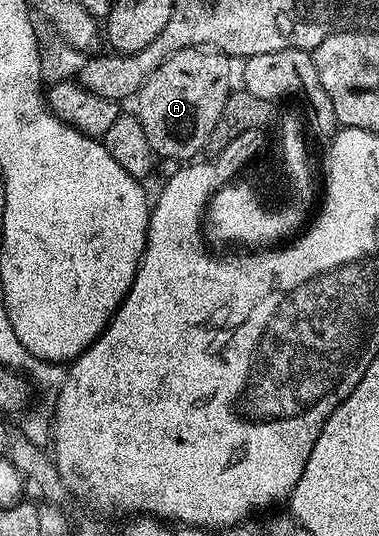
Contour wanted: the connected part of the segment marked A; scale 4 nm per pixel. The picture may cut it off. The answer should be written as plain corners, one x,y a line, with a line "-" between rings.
185,48
172,54
172,58
144,82
136,97
136,115
140,126
144,126
144,135
148,137
148,146
152,146
155,157
167,156
170,160
178,160
174,162
190,162
201,148
203,151
209,145
220,110
224,110
224,102
228,102
232,91
230,64
231,57
223,52

